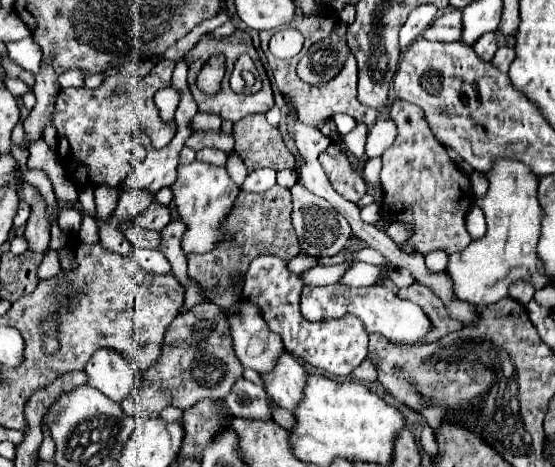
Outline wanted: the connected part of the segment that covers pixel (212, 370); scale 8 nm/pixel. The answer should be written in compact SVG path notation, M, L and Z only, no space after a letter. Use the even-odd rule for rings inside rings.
M204 302L172 320L164 334L160 360L146 372L138 374L138 388L120 404L128 416L154 418L166 406L190 408L198 400L218 400L230 394L234 380L242 376L244 368L234 354L230 324L226 324L226 316L222 316L222 312L222 306Z

